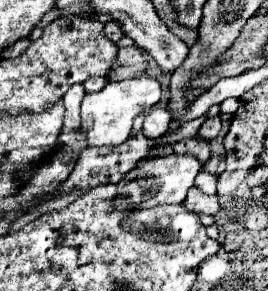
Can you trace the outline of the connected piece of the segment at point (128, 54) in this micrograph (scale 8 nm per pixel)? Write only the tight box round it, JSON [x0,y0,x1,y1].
[106,46,146,82]

